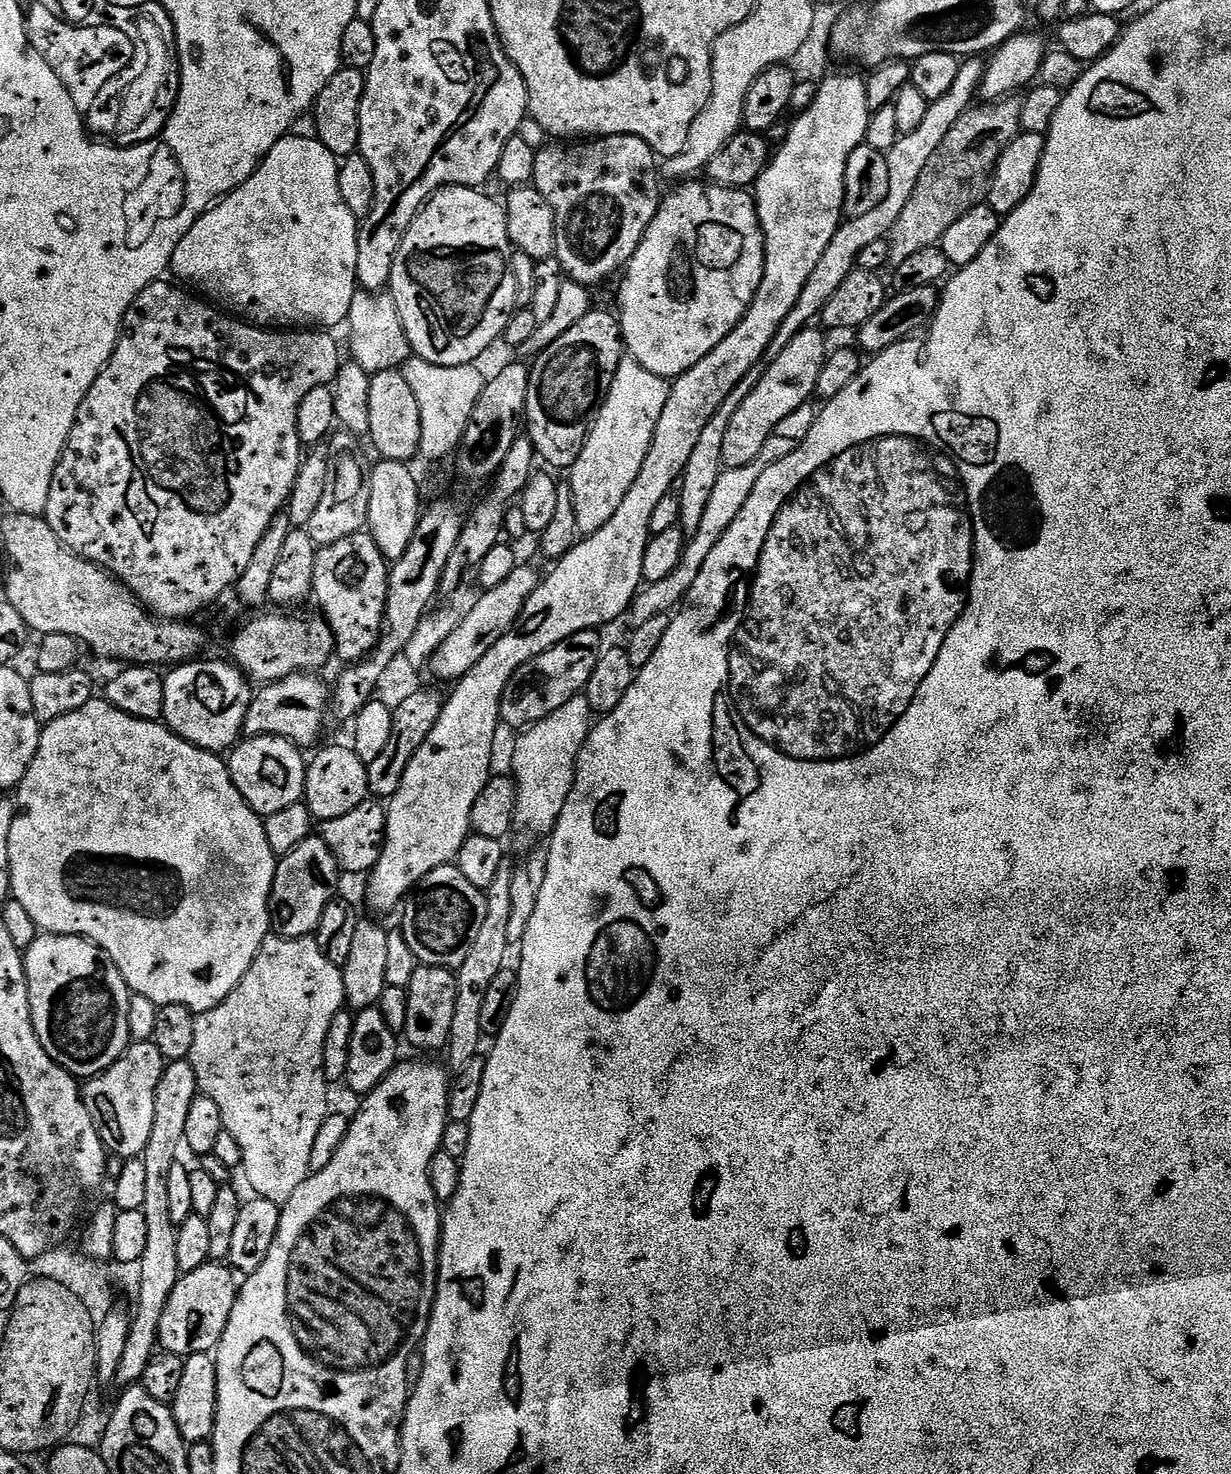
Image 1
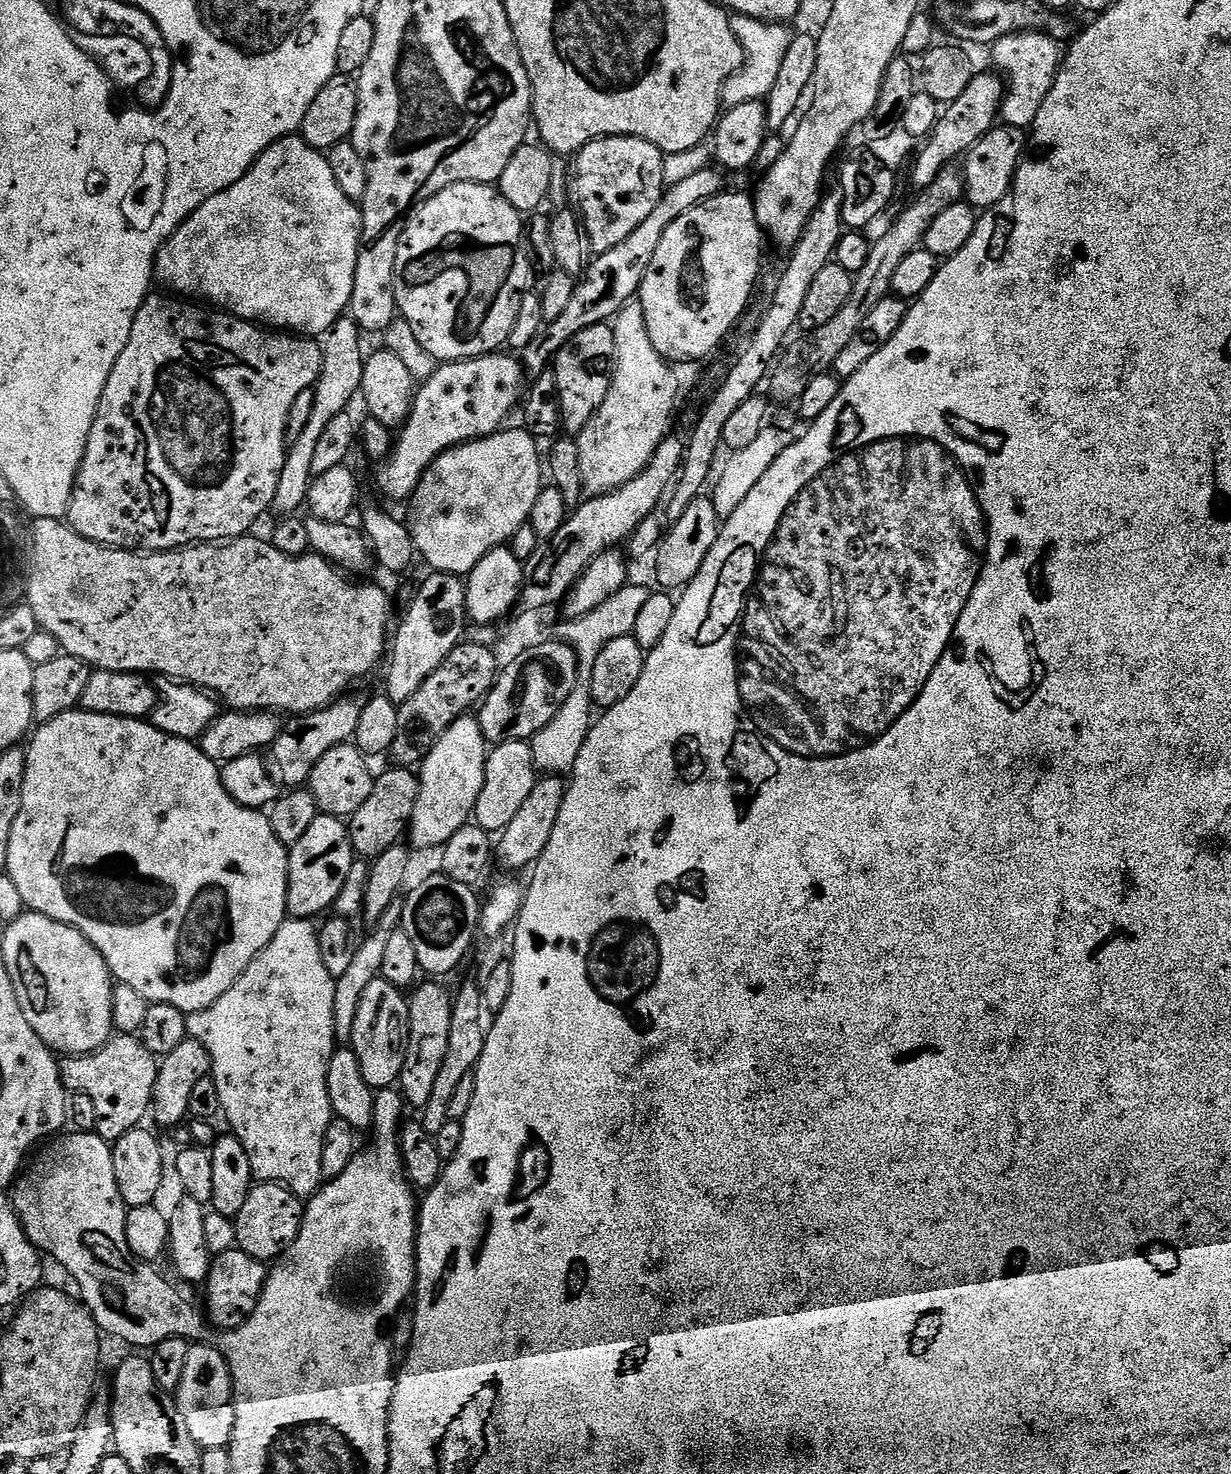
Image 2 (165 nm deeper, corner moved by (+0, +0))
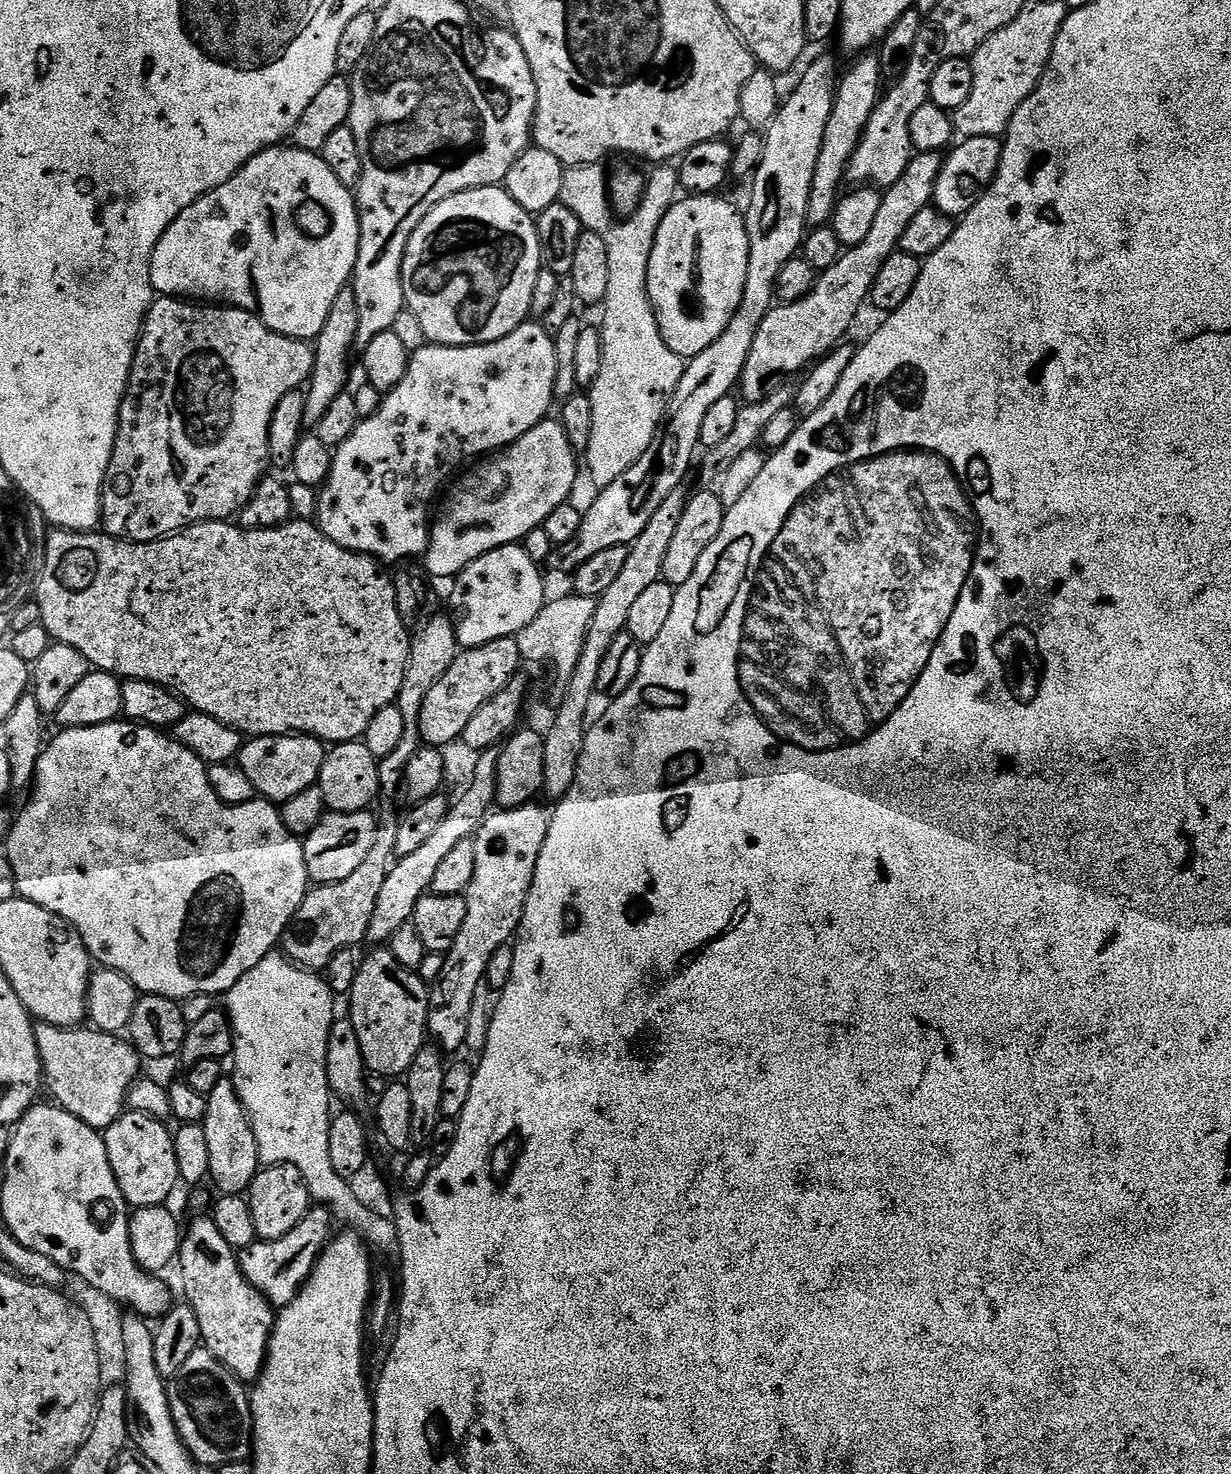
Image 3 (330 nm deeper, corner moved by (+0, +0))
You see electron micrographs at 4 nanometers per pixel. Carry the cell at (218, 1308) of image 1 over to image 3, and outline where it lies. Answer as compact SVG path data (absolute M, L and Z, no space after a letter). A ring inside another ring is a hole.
M324 1206L313 1207L290 1234L277 1240L257 1240L256 1243L239 1249L240 1272L252 1283L252 1286L264 1295L273 1309L285 1308L302 1290L310 1278L318 1258L333 1235L333 1213Z

